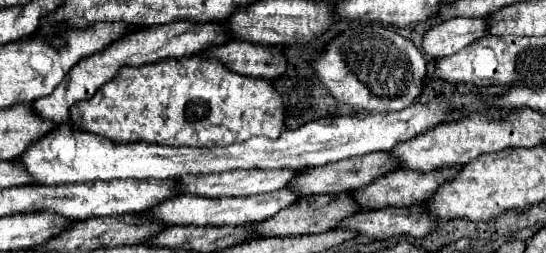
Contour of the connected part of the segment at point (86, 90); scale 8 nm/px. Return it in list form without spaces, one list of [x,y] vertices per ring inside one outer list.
[[[176,23],[176,27],[148,27],[148,31],[130,31],[122,35],[118,41],[110,43],[104,51],[80,59],[64,77],[64,81],[54,89],[54,93],[36,99],[32,103],[32,109],[36,115],[40,115],[42,119],[50,119],[56,125],[66,123],[70,117],[70,107],[74,103],[88,101],[104,83],[108,83],[118,75],[120,67],[124,65],[140,67],[168,57],[180,59],[192,55],[192,51],[200,51],[200,47],[208,47],[208,43],[220,43],[220,41],[224,39],[216,31],[216,27],[212,27],[212,23]]]

